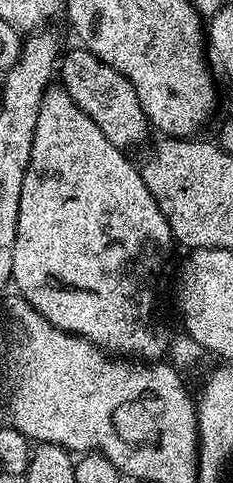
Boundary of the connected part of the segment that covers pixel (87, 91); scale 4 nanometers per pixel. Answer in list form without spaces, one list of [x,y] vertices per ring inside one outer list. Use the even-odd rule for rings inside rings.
[[[75,49],[68,55],[65,53],[59,63],[59,85],[64,87],[70,100],[74,100],[74,104],[78,104],[78,108],[82,108],[82,112],[86,112],[86,116],[90,116],[90,120],[94,120],[94,124],[102,128],[102,136],[106,136],[110,144],[121,148],[142,145],[150,135],[150,123],[142,112],[138,92],[134,92],[130,80],[110,68],[110,64],[98,60],[98,56],[94,56],[89,50]]]

